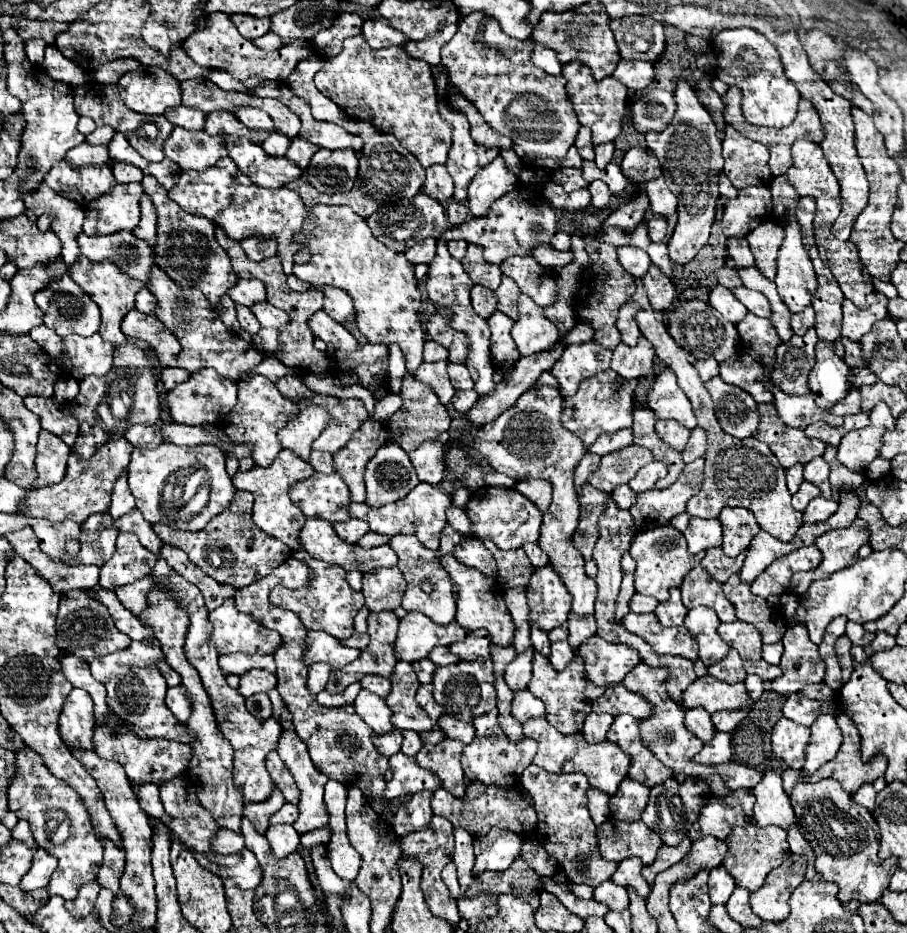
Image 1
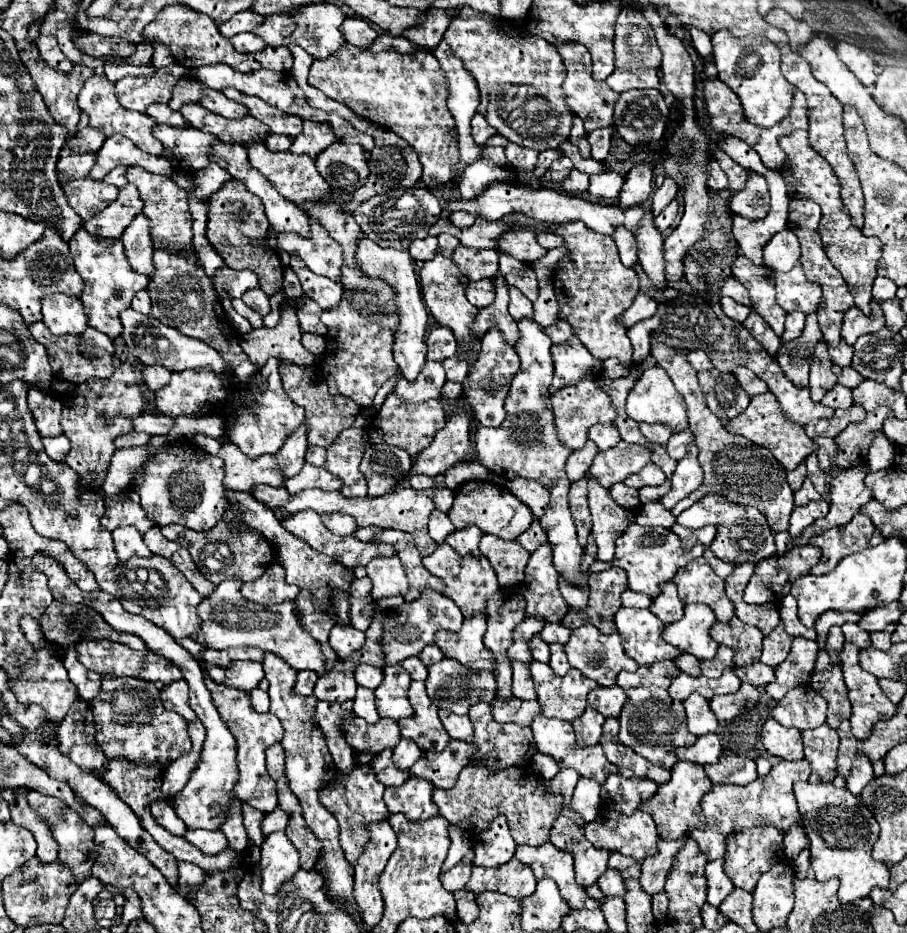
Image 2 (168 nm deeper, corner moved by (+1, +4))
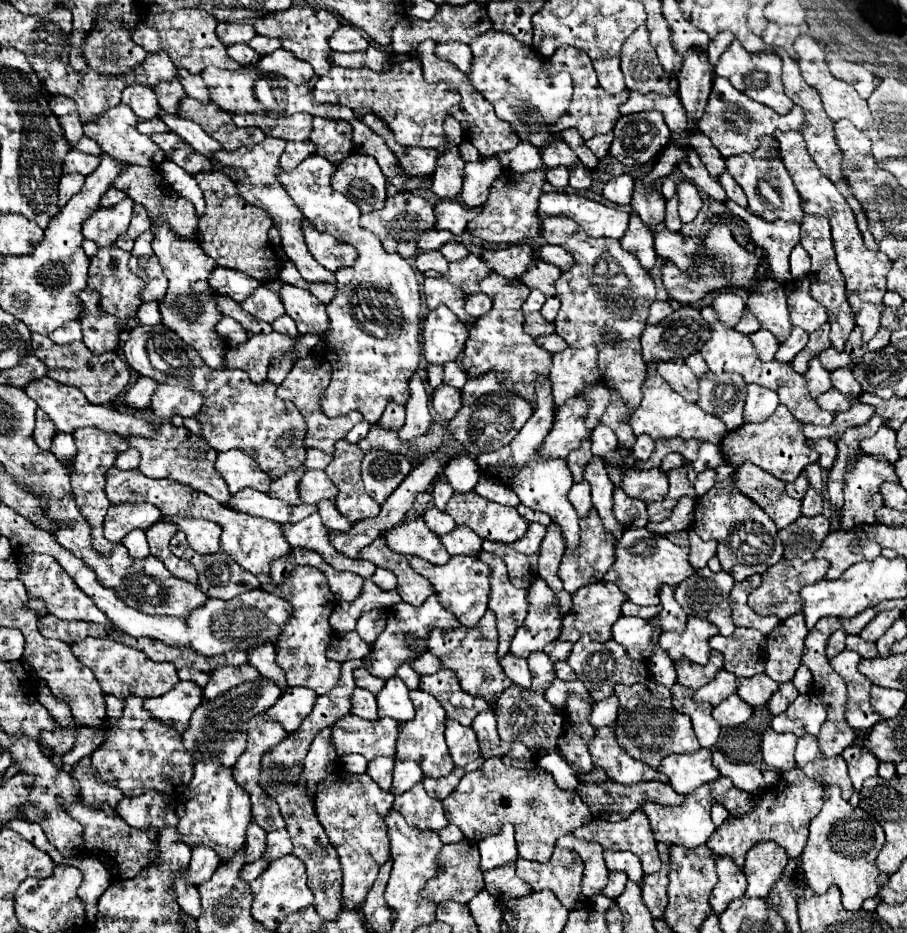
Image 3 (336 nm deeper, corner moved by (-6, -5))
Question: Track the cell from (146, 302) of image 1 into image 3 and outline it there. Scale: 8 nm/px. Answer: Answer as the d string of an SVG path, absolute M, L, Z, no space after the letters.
M144 302L140 308L138 308L138 320L142 324L148 324L148 326L154 326L154 324L160 324L160 312L158 312L158 302Z

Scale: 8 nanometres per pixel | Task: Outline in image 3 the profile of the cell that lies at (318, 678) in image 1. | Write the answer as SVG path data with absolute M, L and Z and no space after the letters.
M294 686L288 688L288 692L284 692L278 702L264 712L264 716L268 716L270 720L278 720L284 730L294 732L296 728L300 728L302 720L312 712L314 700L316 692L312 692L310 688Z

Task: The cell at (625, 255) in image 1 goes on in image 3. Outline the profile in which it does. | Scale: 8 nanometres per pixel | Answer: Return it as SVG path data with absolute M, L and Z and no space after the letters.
M630 212L630 226L626 230L626 234L622 236L620 244L624 250L628 250L630 254L634 254L640 262L640 266L644 270L650 270L656 262L656 252L654 252L654 244L652 244L652 234L648 232L648 228L644 228L644 224L640 224L640 218L636 216L636 212Z

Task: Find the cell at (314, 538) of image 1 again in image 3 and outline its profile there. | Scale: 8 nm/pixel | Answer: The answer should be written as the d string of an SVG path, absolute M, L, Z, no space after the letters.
M312 514L296 524L284 524L282 526L284 538L292 548L308 548L318 552L332 568L336 570L348 570L354 574L360 574L362 578L370 578L376 570L376 566L362 558L346 558L328 540L328 530L324 528L320 514Z

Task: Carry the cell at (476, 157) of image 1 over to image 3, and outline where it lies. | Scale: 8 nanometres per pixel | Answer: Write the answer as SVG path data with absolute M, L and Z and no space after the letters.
M452 42L452 44L436 44L436 56L448 60L462 72L472 72L472 52L468 52L466 44Z

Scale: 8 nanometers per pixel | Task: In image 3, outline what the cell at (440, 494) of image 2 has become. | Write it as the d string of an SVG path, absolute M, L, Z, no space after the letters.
M436 482L434 488L432 488L432 498L434 498L436 508L444 512L448 500L452 498L452 494L454 494L454 490L452 490L452 486L448 482Z

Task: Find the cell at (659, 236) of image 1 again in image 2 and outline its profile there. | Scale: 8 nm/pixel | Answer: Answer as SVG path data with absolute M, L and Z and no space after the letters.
M671 201L671 203L665 207L665 211L663 211L659 217L655 217L657 229L659 229L659 231L665 231L665 229L669 229L669 227L673 225L675 217L677 217L677 211L679 211L679 205L677 205L677 201Z

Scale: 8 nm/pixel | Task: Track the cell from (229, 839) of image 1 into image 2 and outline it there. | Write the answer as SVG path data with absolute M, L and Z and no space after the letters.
M195 829L195 831L187 831L183 837L189 839L189 843L193 843L199 851L205 851L205 855L217 855L217 851L225 851L227 847L227 839L221 831Z

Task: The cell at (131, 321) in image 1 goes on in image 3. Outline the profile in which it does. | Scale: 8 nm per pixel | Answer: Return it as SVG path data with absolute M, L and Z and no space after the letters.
M138 324L136 328L132 328L130 338L124 344L124 356L130 368L134 368L138 374L150 376L160 384L180 384L206 394L204 412L200 412L200 416L196 418L202 424L204 440L214 450L244 450L256 462L260 462L260 468L268 472L272 480L276 480L280 472L288 472L288 468L298 468L300 464L304 464L306 448L302 446L302 442L296 444L296 448L288 448L288 452L280 452L280 448L276 448L276 436L280 436L280 432L288 432L288 428L294 428L304 418L300 416L296 406L278 398L276 386L270 380L254 384L244 370L208 368L204 360L200 360L200 356L176 336L176 332L164 328L164 324Z

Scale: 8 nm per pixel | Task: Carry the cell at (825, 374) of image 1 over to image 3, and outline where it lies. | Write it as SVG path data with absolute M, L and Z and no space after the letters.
M814 358L810 360L810 368L808 372L804 374L806 382L808 382L808 390L810 390L810 396L812 398L818 398L820 394L828 392L832 388L832 380L830 380L830 372L822 366L820 358Z

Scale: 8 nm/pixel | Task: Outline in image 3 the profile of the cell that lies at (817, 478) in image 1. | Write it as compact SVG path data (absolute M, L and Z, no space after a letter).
M816 462L816 464L812 464L812 466L808 466L806 470L804 470L804 474L808 476L808 480L810 480L810 486L816 490L816 492L824 492L824 482L822 482L822 468L820 468L820 464Z

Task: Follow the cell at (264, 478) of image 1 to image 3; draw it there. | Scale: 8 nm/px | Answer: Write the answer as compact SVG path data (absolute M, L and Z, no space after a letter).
M242 450L220 452L216 458L216 470L228 484L228 490L236 494L242 488L254 488L258 492L270 492L270 478L260 470L258 462Z

